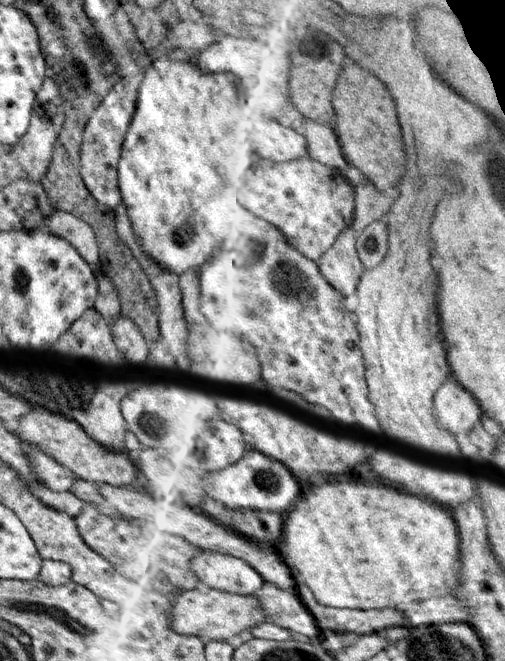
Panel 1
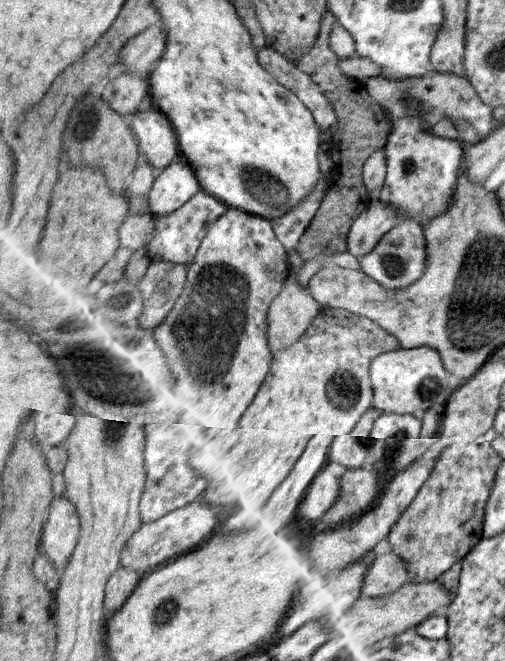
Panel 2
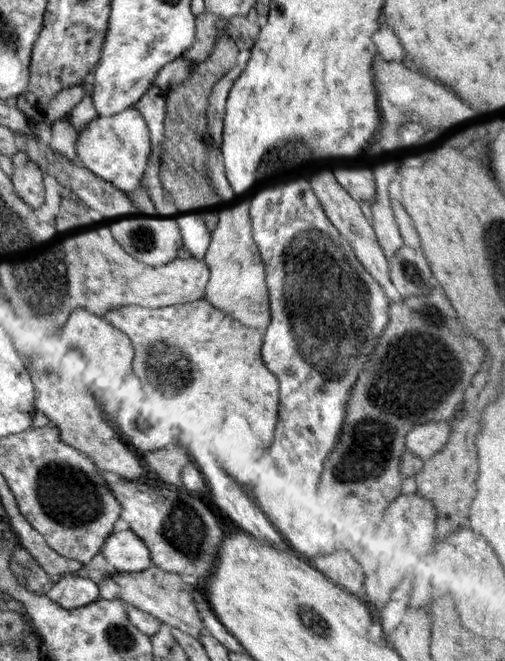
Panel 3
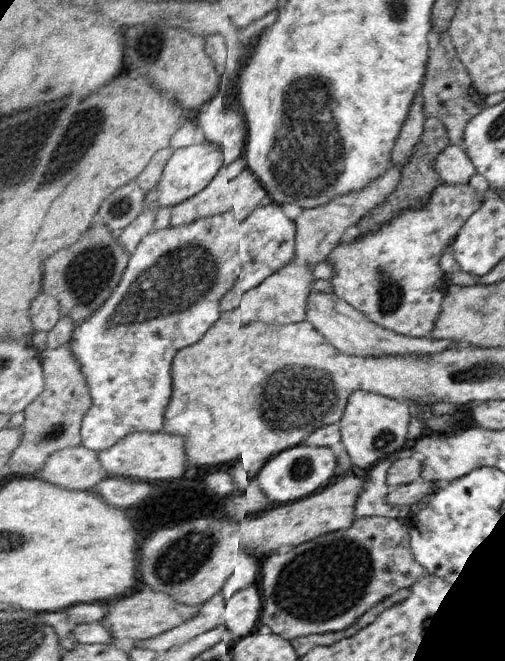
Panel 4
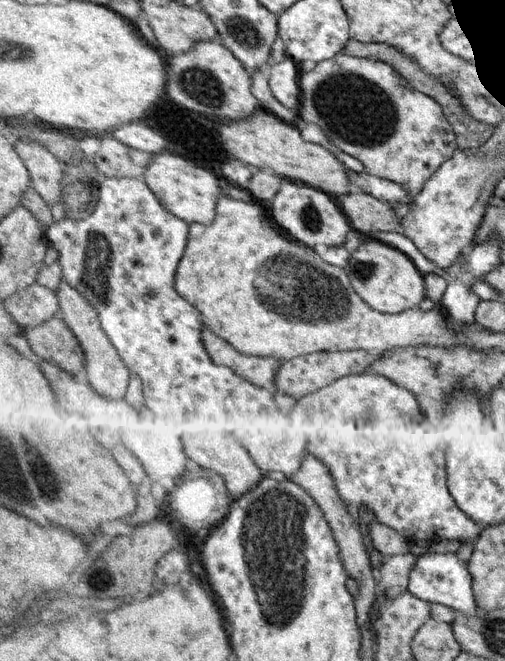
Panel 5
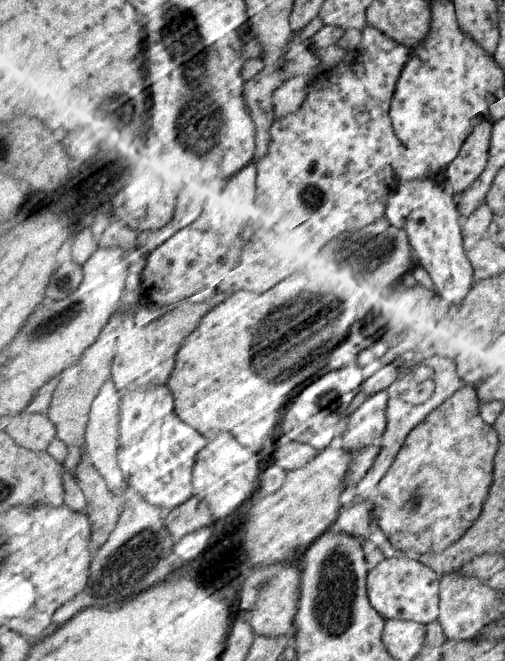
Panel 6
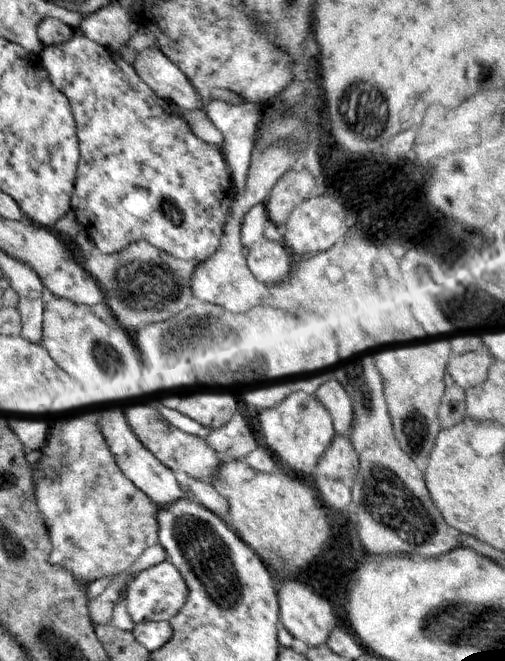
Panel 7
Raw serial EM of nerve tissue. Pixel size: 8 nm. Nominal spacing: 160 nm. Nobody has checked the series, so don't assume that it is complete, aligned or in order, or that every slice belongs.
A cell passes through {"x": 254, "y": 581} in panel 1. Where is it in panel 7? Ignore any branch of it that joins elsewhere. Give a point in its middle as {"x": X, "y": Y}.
{"x": 160, "y": 484}

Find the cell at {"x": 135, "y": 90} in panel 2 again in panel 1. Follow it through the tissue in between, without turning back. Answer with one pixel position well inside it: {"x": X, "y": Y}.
{"x": 242, "y": 57}

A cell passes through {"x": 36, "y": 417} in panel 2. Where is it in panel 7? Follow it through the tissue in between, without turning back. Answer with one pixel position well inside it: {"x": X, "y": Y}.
{"x": 466, "y": 371}

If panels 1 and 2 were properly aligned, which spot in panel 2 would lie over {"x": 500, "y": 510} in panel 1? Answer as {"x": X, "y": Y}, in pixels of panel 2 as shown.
{"x": 88, "y": 618}

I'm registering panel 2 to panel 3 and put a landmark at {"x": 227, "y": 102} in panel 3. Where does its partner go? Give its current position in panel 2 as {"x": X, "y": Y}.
{"x": 305, "y": 114}

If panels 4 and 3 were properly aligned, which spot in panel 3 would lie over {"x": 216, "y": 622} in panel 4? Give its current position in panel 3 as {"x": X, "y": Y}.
{"x": 136, "y": 585}

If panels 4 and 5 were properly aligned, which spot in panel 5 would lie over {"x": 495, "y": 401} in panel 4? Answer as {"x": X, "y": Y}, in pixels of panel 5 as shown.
{"x": 493, "y": 320}

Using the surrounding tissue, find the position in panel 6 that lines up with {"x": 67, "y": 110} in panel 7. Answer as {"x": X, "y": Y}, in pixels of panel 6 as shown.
{"x": 392, "y": 81}

